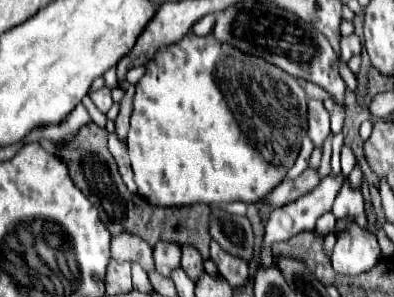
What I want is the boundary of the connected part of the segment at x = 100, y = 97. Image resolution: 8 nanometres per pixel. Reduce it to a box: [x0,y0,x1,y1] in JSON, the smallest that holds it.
[89,86,113,114]

